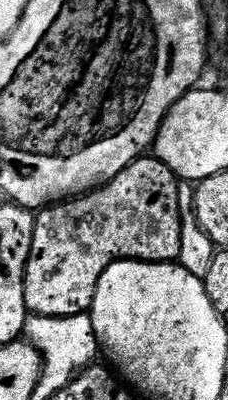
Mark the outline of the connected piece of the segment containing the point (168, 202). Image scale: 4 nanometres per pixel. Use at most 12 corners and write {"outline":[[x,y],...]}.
{"outline":[[140,157],[35,215],[31,315],[90,312],[120,259],[181,253],[180,180]]}

